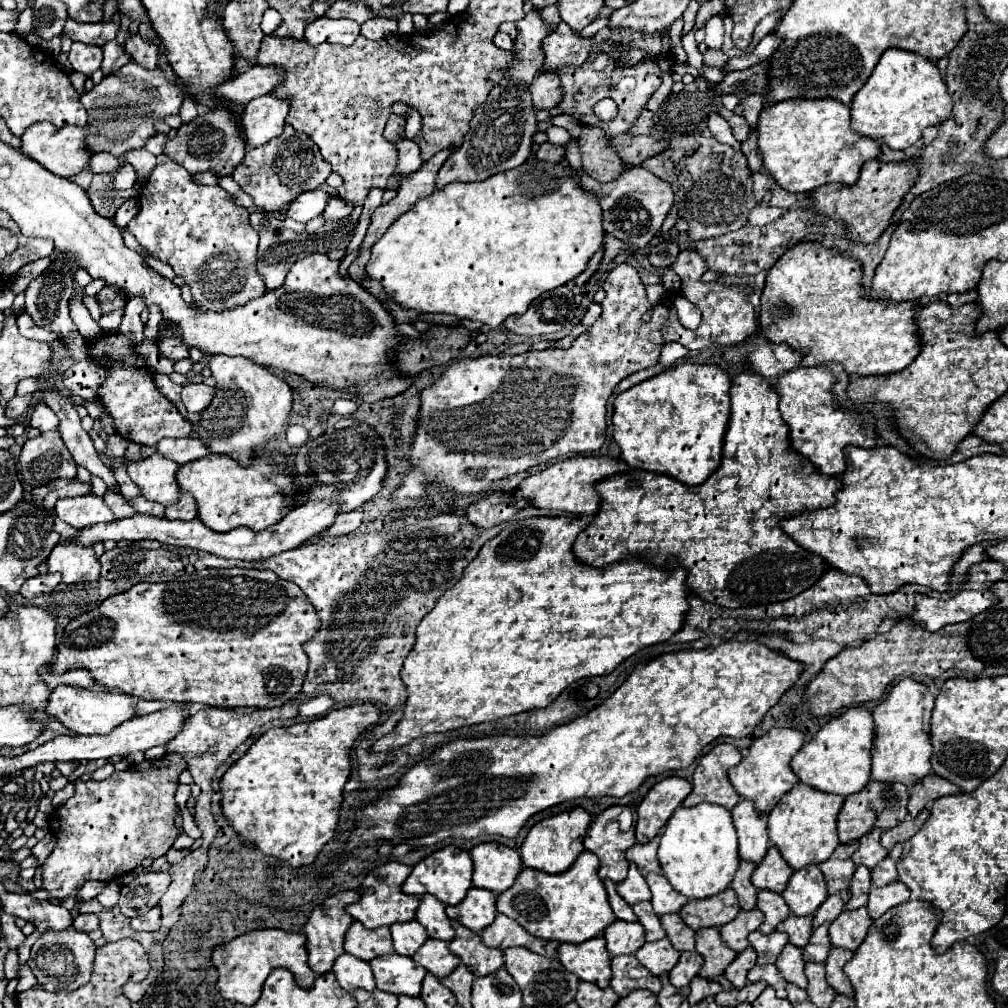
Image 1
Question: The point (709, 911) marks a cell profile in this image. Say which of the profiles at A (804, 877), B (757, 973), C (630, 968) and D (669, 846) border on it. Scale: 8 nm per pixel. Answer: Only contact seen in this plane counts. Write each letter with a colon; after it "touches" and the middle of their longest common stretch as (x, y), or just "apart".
A: apart
B: apart
C: apart
D: touches (711, 895)

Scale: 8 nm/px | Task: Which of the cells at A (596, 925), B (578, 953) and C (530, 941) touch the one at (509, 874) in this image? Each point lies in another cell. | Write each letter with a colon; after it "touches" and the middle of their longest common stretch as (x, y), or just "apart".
A: touches (512, 884)
B: apart
C: apart

